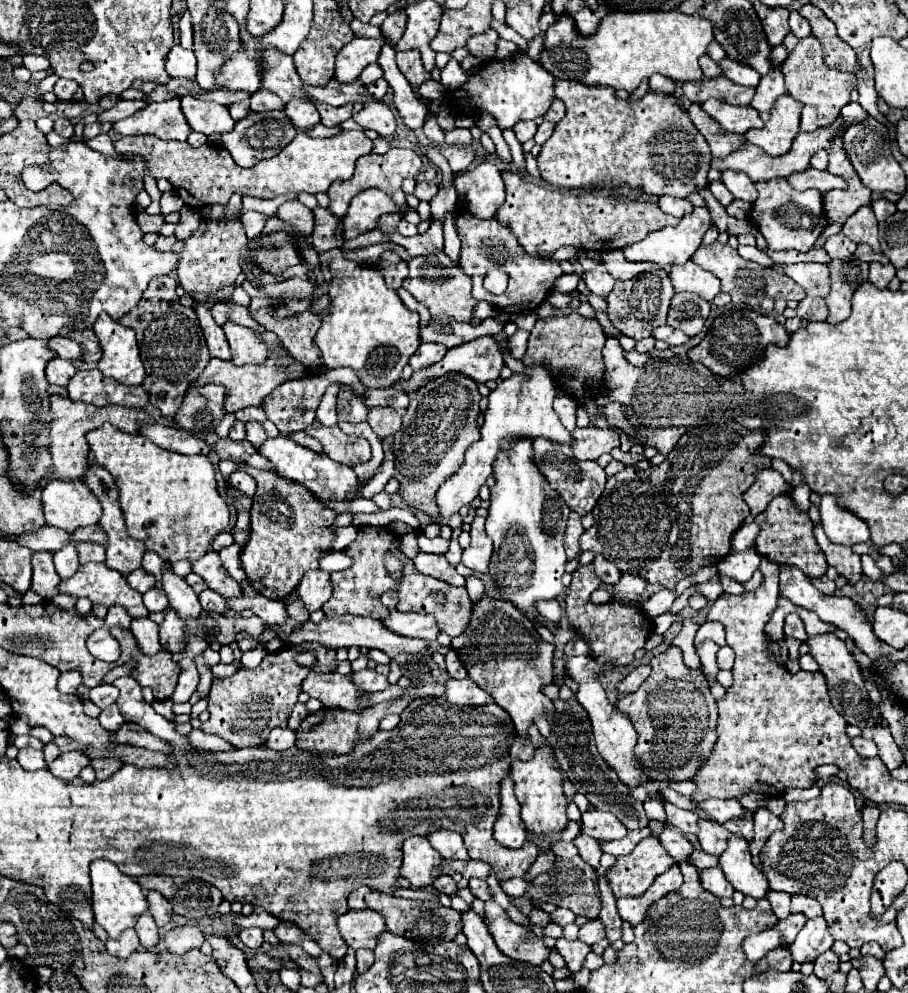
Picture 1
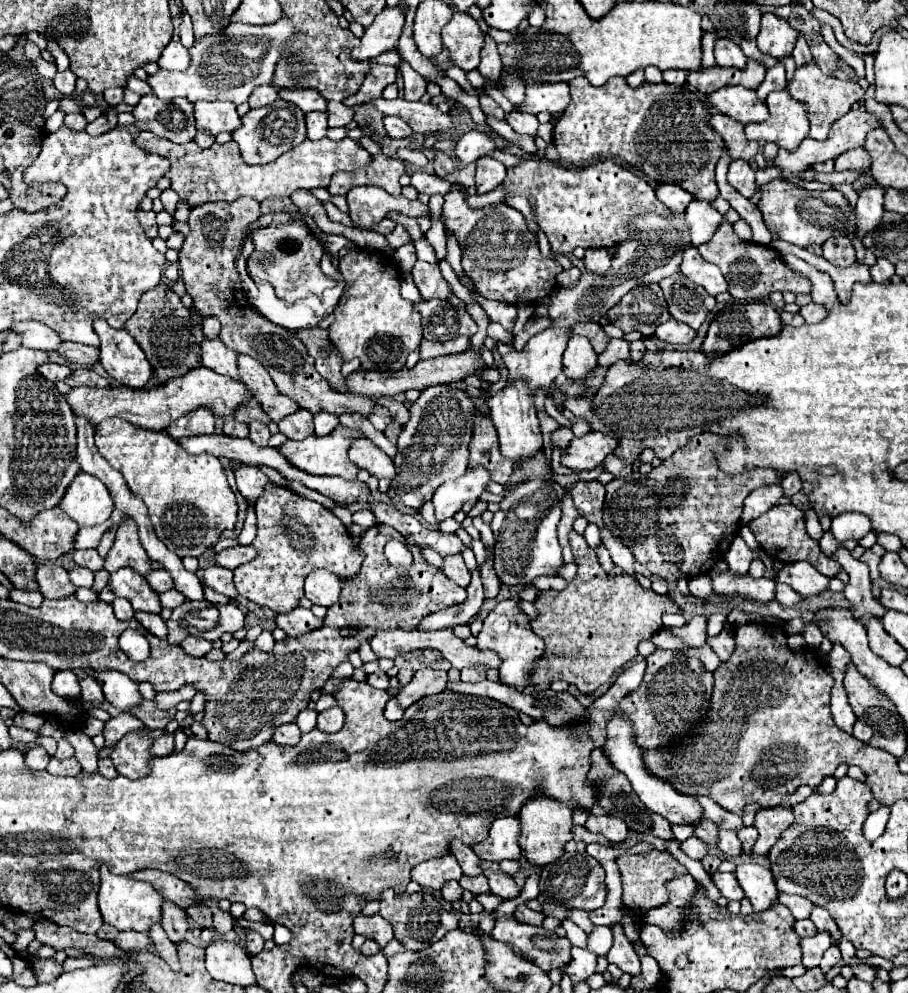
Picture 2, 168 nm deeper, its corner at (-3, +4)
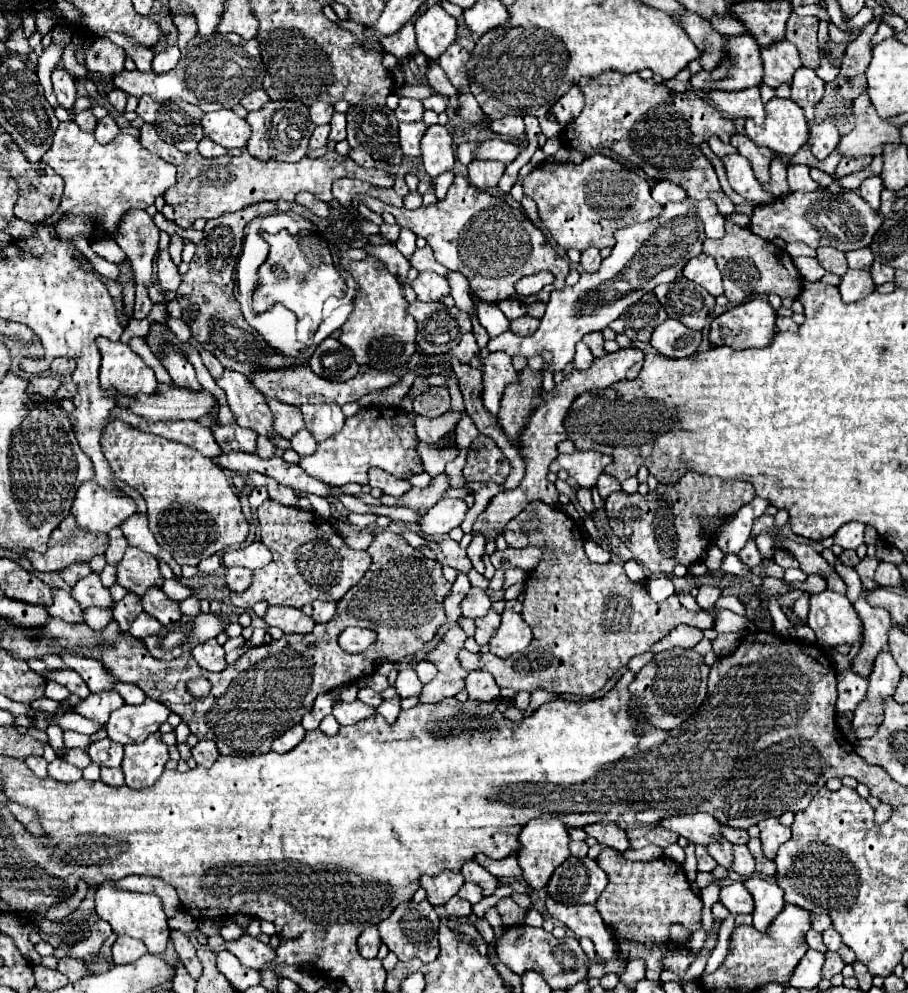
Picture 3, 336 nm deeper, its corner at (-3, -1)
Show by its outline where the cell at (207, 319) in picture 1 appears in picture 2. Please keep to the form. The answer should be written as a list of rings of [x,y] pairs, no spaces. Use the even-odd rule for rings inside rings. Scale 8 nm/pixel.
[[[206,337],[202,341],[202,365],[214,369],[220,375],[230,375],[238,379],[236,373],[236,353],[222,343],[220,337]]]

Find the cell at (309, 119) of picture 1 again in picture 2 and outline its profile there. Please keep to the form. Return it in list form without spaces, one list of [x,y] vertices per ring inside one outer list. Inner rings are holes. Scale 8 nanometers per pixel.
[[[310,111],[306,113],[306,129],[310,139],[322,139],[326,135],[326,111]]]

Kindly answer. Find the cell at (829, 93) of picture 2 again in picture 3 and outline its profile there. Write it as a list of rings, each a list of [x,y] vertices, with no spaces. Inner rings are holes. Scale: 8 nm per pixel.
[[[828,118],[828,122],[822,122],[820,126],[818,124],[810,126],[810,134],[812,134],[810,152],[818,160],[824,160],[840,142],[840,134],[838,134],[834,122],[830,122],[830,118]]]

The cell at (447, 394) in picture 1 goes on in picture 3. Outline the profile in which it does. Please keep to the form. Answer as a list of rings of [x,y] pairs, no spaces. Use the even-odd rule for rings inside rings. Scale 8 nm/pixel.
[[[440,474],[440,476],[436,476],[436,478],[432,480],[432,484],[430,484],[428,488],[424,488],[424,490],[412,488],[412,490],[408,490],[408,492],[406,492],[404,496],[400,496],[400,498],[382,496],[380,502],[382,502],[384,506],[404,506],[404,508],[410,508],[410,510],[424,510],[424,508],[434,506],[448,488],[450,488],[450,486],[448,486],[446,474]]]

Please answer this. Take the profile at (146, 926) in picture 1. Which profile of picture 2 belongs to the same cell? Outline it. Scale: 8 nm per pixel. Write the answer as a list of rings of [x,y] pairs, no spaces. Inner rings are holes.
[[[154,923],[154,925],[150,927],[148,935],[150,935],[150,939],[152,939],[158,955],[160,955],[172,969],[178,969],[180,965],[178,965],[178,957],[176,957],[176,945],[166,937],[162,925],[160,925],[160,923]]]

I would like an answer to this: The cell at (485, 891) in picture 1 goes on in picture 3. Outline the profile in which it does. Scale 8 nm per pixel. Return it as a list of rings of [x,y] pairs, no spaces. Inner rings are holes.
[[[466,882],[466,884],[460,888],[458,894],[460,894],[460,898],[464,898],[464,900],[468,900],[468,902],[472,902],[472,904],[476,904],[476,902],[482,900],[480,886],[476,886],[474,882]]]

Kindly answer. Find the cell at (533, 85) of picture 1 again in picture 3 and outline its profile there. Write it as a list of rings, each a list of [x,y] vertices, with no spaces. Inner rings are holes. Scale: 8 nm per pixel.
[[[572,86],[572,88],[556,102],[556,106],[552,106],[550,112],[558,118],[558,122],[560,122],[562,126],[566,126],[566,124],[570,124],[574,118],[580,116],[582,108],[584,108],[584,96],[582,96],[582,92],[580,92],[580,86]]]

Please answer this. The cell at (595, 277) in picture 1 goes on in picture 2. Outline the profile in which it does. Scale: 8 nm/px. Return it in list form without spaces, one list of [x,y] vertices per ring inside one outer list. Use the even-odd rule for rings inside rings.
[[[586,249],[586,271],[596,275],[606,275],[610,271],[610,255],[606,249]]]

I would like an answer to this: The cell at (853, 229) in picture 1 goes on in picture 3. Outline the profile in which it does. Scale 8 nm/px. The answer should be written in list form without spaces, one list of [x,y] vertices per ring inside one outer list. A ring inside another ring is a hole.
[[[872,176],[868,180],[862,182],[860,186],[860,196],[872,206],[872,208],[880,208],[880,192],[882,192],[882,178],[880,176]]]

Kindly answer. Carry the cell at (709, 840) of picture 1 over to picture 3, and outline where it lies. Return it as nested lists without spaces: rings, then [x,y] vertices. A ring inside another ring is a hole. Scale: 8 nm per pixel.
[[[734,846],[734,866],[732,870],[740,876],[750,876],[754,874],[754,856],[748,850],[748,846]]]

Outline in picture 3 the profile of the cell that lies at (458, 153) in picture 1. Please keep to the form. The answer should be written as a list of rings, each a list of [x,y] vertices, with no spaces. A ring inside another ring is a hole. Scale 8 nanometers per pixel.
[[[502,138],[486,140],[486,142],[482,142],[474,150],[474,158],[480,158],[480,160],[500,160],[504,164],[514,162],[518,154],[520,154],[518,146],[512,144],[512,142],[508,142],[508,140],[502,140]]]

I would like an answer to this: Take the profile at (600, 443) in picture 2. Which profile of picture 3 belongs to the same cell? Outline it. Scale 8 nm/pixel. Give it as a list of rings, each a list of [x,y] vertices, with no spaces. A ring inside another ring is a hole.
[[[586,450],[586,452],[574,452],[574,454],[558,454],[558,458],[550,464],[550,472],[558,474],[560,470],[566,470],[570,478],[574,478],[578,488],[594,488],[598,476],[604,472],[604,466],[612,462],[610,456]]]

